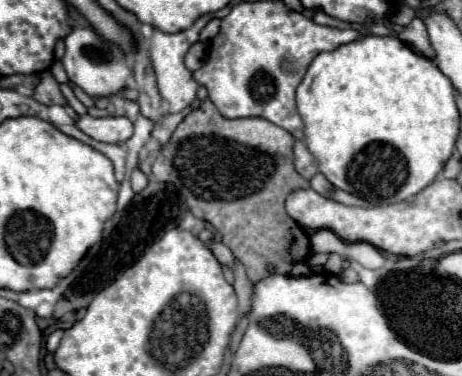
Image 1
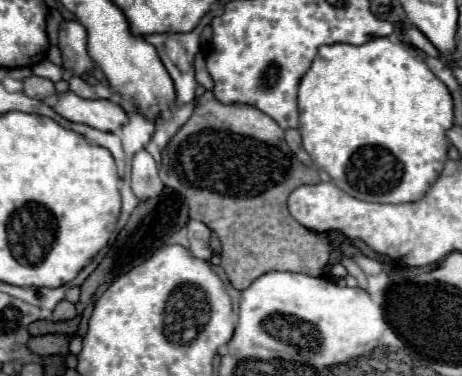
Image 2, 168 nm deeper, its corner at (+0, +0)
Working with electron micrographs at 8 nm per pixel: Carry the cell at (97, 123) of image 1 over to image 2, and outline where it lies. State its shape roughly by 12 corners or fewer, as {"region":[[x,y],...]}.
{"region":[[58,95],[54,111],[72,123],[116,131],[128,123],[106,99]]}

